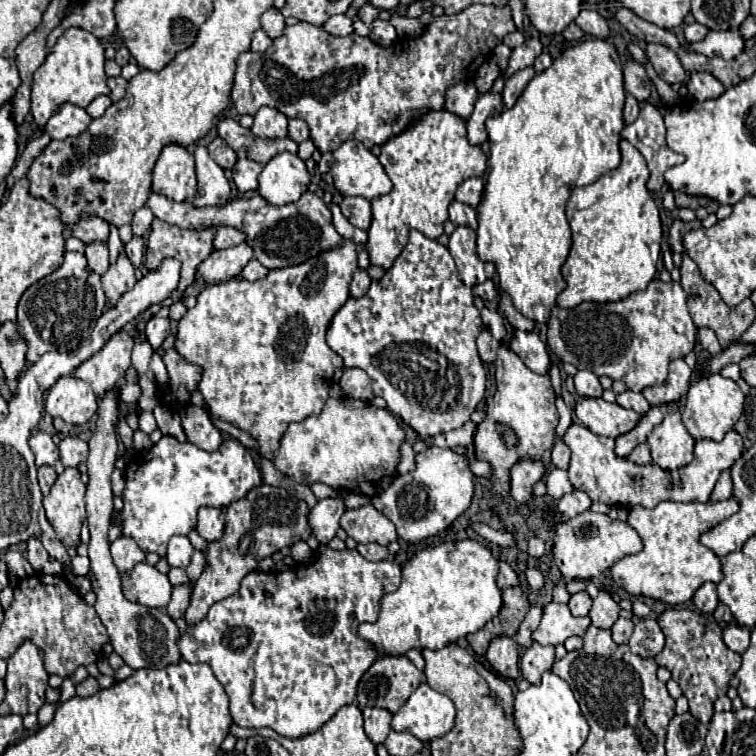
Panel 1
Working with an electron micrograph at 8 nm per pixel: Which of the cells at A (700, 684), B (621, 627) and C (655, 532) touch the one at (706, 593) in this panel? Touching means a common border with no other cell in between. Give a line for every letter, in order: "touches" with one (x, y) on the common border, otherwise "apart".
A: touches (702, 613)
B: apart
C: touches (701, 585)

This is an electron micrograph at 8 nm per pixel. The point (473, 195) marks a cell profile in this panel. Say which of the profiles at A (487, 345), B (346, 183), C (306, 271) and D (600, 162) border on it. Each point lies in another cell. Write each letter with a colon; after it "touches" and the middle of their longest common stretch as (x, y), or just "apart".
A: apart
B: apart
C: apart
D: touches (481, 196)

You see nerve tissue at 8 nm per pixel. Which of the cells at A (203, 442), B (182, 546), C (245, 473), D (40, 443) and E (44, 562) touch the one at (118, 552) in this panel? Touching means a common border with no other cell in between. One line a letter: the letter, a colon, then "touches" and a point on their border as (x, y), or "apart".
A: apart
B: apart
C: touches (135, 543)
D: apart
E: apart

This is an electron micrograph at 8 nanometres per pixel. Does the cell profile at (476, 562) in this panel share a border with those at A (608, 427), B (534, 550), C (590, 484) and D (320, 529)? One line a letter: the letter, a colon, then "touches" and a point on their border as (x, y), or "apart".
A: apart
B: apart
C: apart
D: apart

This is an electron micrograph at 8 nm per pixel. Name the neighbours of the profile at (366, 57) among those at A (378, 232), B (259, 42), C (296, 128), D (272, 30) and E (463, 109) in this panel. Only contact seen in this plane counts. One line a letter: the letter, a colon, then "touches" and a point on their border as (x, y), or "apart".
A: touches (411, 124)
B: touches (262, 52)
C: touches (304, 122)
D: touches (281, 34)
E: touches (454, 85)

